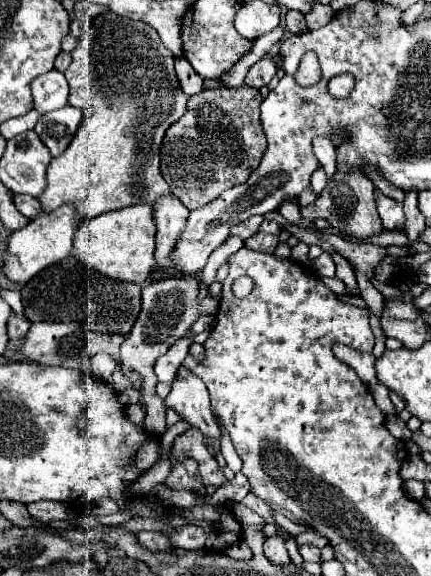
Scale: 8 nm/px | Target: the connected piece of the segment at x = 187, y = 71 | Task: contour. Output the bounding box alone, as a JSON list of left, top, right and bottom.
[175,57,203,95]

